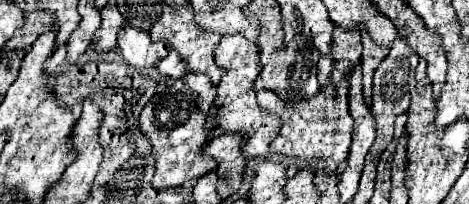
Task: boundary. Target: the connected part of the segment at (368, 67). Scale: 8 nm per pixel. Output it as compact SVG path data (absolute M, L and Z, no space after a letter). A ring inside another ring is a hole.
M362 34L362 72L364 72L364 98L370 104L370 88L372 88L372 74L376 66L382 62L384 54L388 54L386 46L376 46L368 34Z

